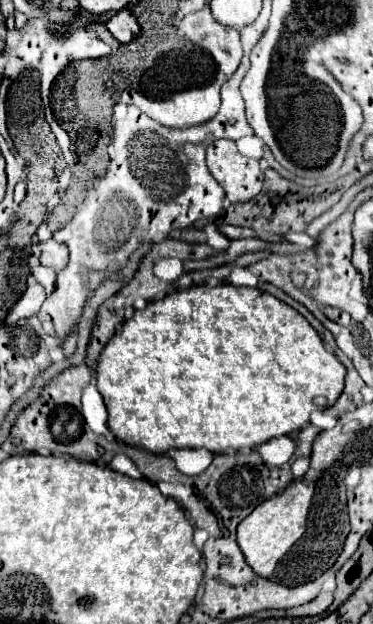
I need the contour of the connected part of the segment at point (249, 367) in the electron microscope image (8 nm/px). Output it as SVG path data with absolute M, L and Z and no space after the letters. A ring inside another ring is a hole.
M201 284L191 286L183 292L173 292L165 296L163 300L149 302L143 310L135 310L131 318L123 322L123 330L115 334L109 344L103 348L99 364L97 364L97 388L103 396L107 414L109 414L109 430L111 434L129 444L129 446L141 446L153 454L165 454L169 448L205 448L209 452L223 452L227 448L241 450L241 448L257 448L259 444L279 438L285 434L291 434L295 430L301 430L309 424L309 416L313 410L323 410L325 406L319 406L317 400L325 398L327 408L335 404L335 400L343 392L343 380L345 380L345 366L337 360L335 354L331 354L317 330L289 304L277 300L275 296L261 292L259 288L247 288L247 286L233 286L233 284Z

